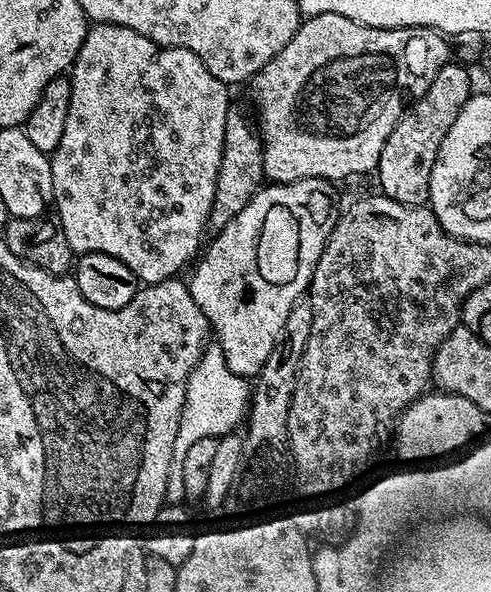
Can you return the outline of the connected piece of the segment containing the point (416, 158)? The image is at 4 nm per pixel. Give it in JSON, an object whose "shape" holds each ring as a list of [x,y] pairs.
{"shape":[[[443,62],[436,74],[432,74],[432,82],[422,89],[421,96],[406,109],[396,130],[388,134],[388,142],[384,142],[376,169],[377,175],[382,175],[381,191],[387,196],[401,200],[422,200],[425,197],[430,163],[436,154],[436,142],[440,142],[440,134],[444,134],[452,114],[456,114],[456,106],[460,106],[468,94],[472,86],[470,76],[471,69]]]}

